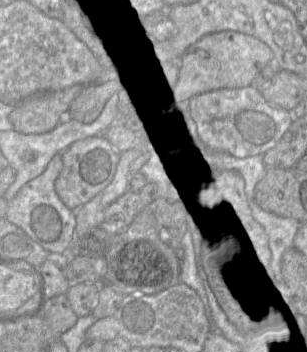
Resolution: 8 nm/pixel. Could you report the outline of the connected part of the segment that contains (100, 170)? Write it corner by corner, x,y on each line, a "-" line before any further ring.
104,135
91,136
71,144
62,153
63,168
55,181
55,191
71,210
90,201
112,181
120,160
118,152

